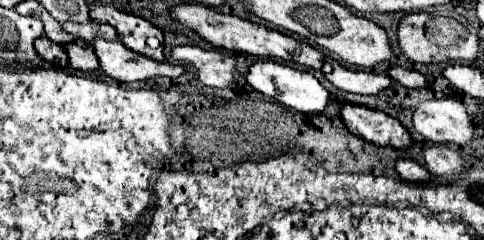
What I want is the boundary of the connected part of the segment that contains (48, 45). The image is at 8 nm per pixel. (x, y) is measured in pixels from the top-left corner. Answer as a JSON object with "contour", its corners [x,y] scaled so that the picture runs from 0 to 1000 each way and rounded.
{"contour":[[[85,154],[72,171],[72,213],[101,263],[118,271],[118,279],[143,279],[143,246],[138,246],[138,221],[130,204],[130,188],[122,179],[105,179],[105,163],[97,154]]]}

